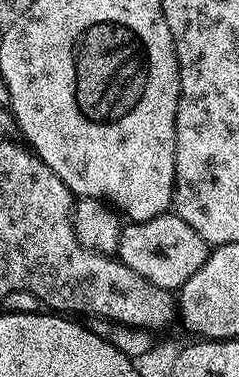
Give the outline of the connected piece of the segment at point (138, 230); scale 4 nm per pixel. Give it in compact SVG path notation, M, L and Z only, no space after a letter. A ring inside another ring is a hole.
M176 214L156 216L150 220L138 220L129 222L122 227L121 237L117 243L116 255L122 264L131 266L135 274L143 274L147 282L151 282L160 288L179 290L203 266L203 262L211 251L210 245L206 244L183 218Z

